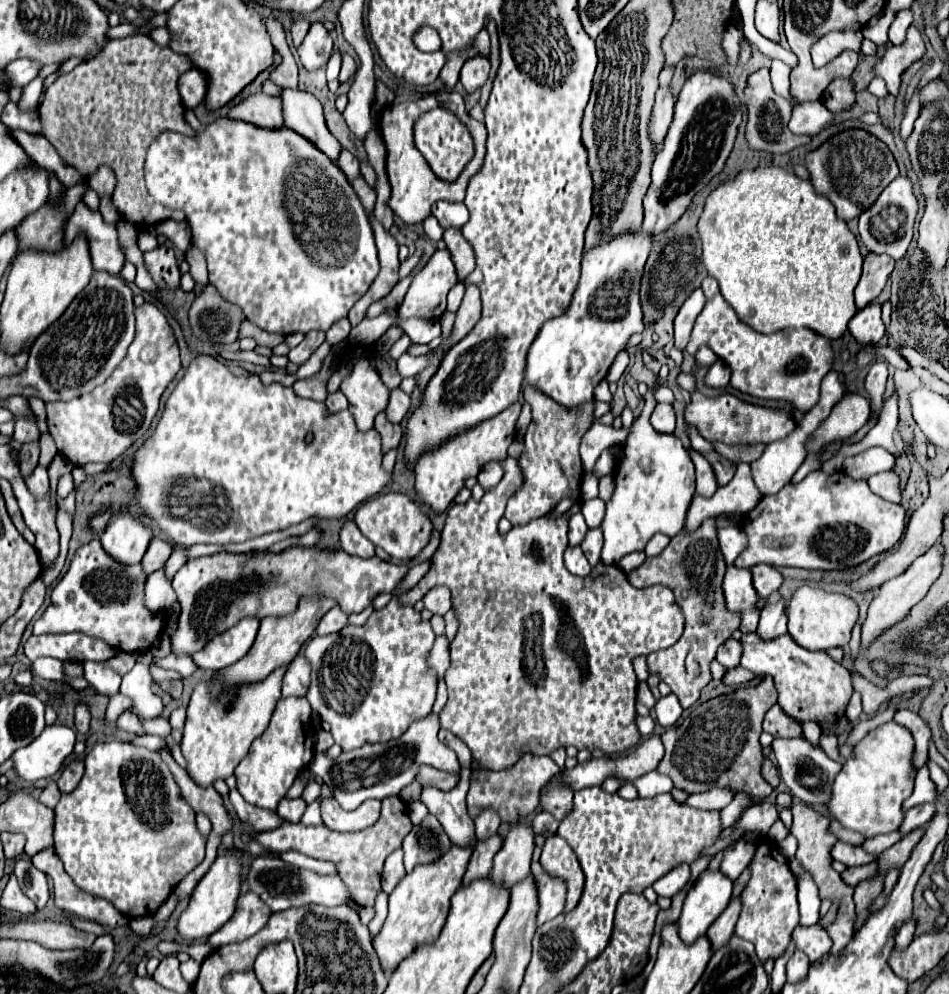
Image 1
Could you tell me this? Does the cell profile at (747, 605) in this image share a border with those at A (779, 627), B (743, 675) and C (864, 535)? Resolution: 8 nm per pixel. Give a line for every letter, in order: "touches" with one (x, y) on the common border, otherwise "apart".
A: touches (758, 619)
B: apart
C: touches (741, 567)

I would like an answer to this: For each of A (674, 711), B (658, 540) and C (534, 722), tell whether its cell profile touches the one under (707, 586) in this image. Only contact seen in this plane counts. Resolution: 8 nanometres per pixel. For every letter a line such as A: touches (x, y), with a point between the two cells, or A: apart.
A: touches (678, 699)
B: touches (661, 551)
C: touches (675, 600)

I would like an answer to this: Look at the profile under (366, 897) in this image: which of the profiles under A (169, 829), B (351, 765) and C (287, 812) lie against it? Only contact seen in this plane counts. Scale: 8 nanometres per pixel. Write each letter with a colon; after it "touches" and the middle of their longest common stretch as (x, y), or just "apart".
A: apart
B: touches (389, 796)
C: touches (292, 822)

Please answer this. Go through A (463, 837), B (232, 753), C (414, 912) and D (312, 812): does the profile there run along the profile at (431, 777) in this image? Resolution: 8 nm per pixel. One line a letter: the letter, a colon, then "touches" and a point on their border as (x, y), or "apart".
A: touches (440, 788)
B: apart
C: apart
D: apart

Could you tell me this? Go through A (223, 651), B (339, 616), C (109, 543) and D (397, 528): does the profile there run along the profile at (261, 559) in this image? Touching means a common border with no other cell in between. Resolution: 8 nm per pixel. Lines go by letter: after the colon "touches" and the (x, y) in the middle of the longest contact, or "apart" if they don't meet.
A: touches (226, 630)
B: touches (342, 609)
C: apart
D: touches (421, 549)

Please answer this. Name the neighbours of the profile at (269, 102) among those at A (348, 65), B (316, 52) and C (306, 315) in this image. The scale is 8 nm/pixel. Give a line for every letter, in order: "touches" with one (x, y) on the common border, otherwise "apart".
A: apart
B: apart
C: touches (255, 123)

